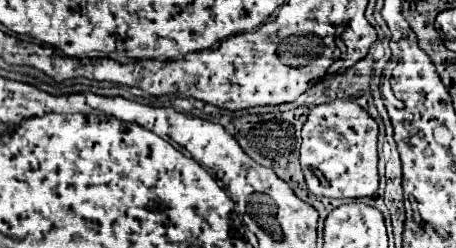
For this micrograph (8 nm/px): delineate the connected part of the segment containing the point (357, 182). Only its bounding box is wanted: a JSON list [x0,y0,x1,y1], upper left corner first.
[300,101,378,199]

